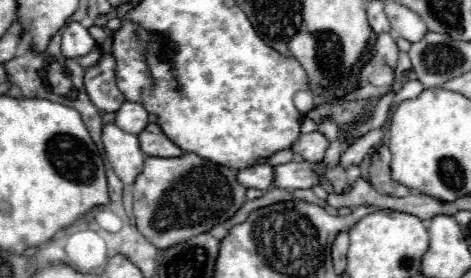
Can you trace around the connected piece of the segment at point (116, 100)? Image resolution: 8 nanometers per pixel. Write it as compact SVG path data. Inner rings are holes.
M104 54L102 60L86 70L84 84L90 100L102 112L116 112L124 102L122 92L116 86L114 78L114 58L112 54Z

